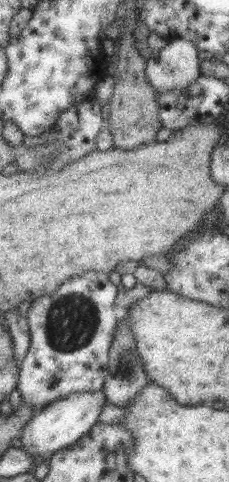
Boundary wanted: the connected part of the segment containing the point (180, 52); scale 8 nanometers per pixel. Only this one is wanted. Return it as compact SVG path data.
M176 37L165 42L164 47L158 50L156 56L145 60L144 75L146 75L148 83L152 85L156 96L162 93L162 91L170 91L170 89L180 92L184 87L188 87L190 83L194 83L198 76L202 75L199 70L201 57L202 55L196 51L191 42Z

